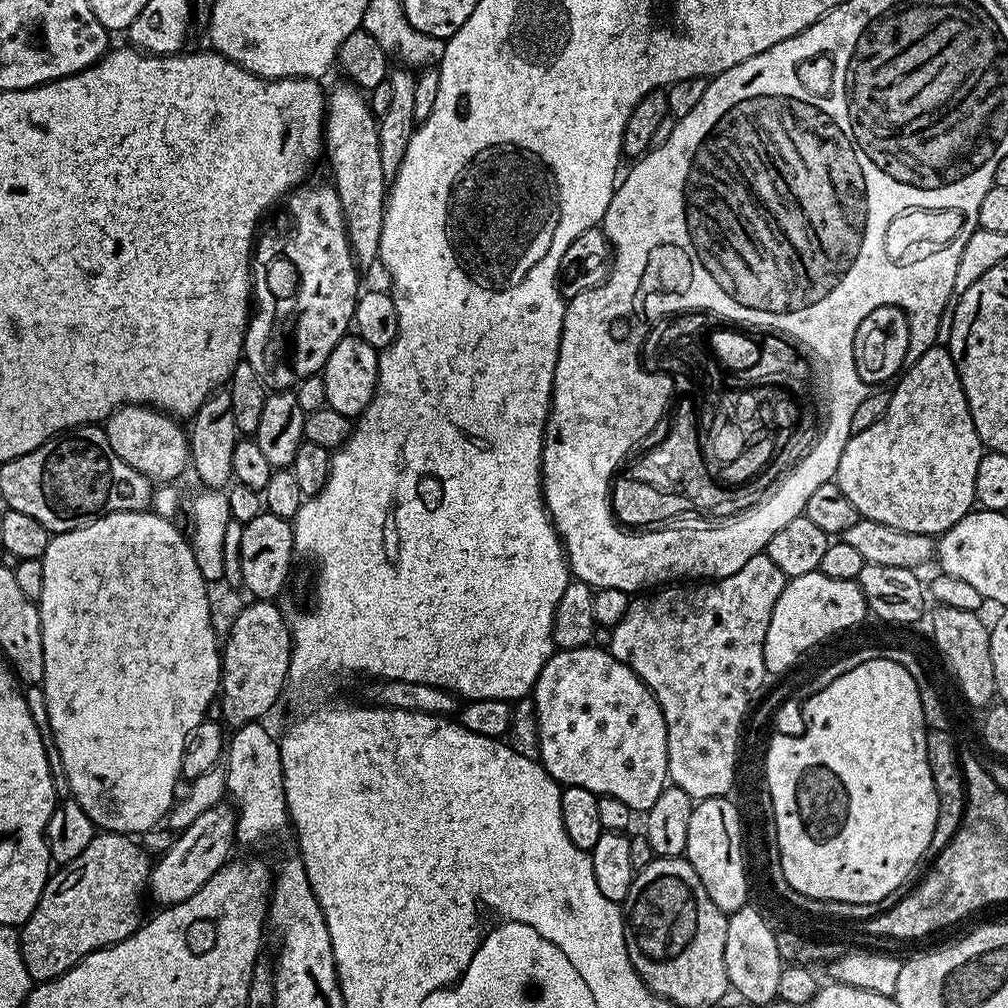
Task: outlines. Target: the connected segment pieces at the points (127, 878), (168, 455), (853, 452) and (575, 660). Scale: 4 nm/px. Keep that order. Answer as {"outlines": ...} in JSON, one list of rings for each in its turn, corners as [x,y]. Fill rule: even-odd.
{"outlines":[[[[101,831],[74,858],[72,872],[60,866],[49,875],[42,898],[19,929],[20,953],[33,981],[52,980],[68,972],[86,954],[109,948],[140,929],[140,899],[145,899],[153,861],[131,835]]],[[[126,404],[116,409],[103,425],[114,454],[126,462],[126,466],[134,466],[153,482],[176,482],[189,467],[188,432],[179,419],[159,408],[143,404]]],[[[933,346],[909,367],[891,389],[890,404],[869,429],[854,433],[842,450],[835,484],[863,519],[882,522],[894,530],[939,537],[941,532],[973,511],[976,504],[974,478],[978,462],[986,451],[968,409],[966,394],[960,385],[952,353],[944,346]]],[[[596,647],[561,648],[553,651],[542,666],[534,687],[540,739],[538,759],[557,784],[582,786],[599,797],[609,796],[626,802],[633,813],[647,814],[669,783],[666,722],[654,694],[640,681],[638,674],[618,662],[607,647]]]]}

